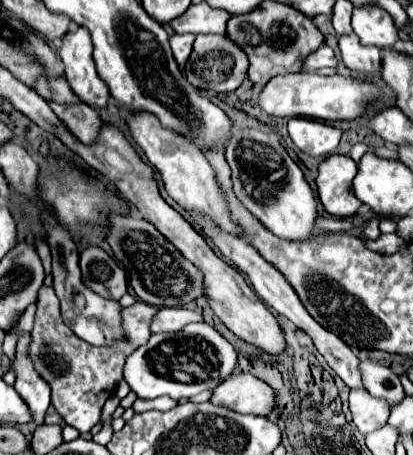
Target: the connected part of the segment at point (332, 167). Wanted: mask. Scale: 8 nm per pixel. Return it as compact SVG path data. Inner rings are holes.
M332 154L318 166L318 200L324 210L332 216L352 216L362 206L362 202L352 192L352 180L358 168L350 156Z

